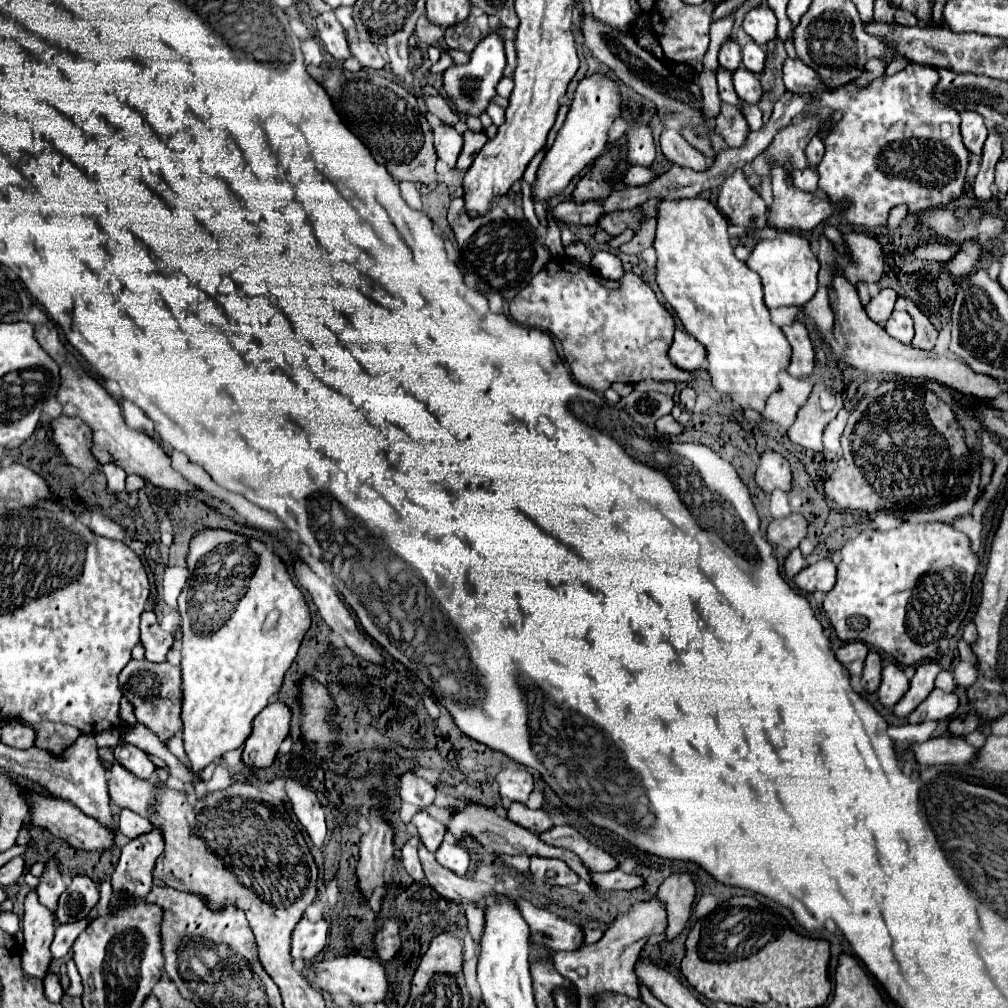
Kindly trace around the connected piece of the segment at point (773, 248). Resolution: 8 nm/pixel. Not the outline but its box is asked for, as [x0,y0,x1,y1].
[745,232,819,308]

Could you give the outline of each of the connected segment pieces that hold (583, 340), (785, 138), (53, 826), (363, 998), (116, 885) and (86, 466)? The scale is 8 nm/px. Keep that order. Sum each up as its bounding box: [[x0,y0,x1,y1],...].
[[509,258,691,392],[753,110,831,184],[25,788,117,852],[309,954,389,1004],[111,824,163,908],[51,414,99,474]]

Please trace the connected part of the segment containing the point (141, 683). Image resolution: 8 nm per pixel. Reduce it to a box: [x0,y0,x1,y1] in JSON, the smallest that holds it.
[119,660,181,742]

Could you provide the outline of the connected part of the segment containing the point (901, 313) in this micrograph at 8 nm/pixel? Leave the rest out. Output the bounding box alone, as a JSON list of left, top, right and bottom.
[885,308,915,344]

